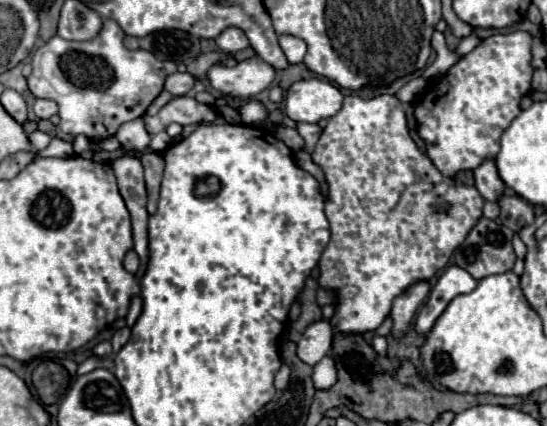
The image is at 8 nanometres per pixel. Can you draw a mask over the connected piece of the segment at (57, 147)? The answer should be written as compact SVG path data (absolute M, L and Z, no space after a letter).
M57 137L49 143L47 149L35 151L35 159L39 159L39 157L73 157L73 155L75 155L75 151L73 151L71 143L57 139Z

